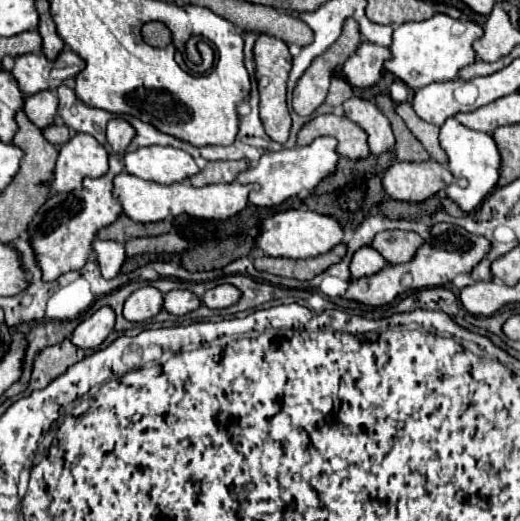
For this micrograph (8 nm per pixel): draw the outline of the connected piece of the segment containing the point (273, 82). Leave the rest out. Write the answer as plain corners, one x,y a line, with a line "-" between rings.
259,35
257,43
255,43
255,65
257,65
257,81
259,81
259,89
261,89
261,121
263,127
267,131
267,135
277,141
277,143
285,143
289,139
289,131
291,131
291,115
287,109
287,77
291,71
291,53
289,47
271,35

